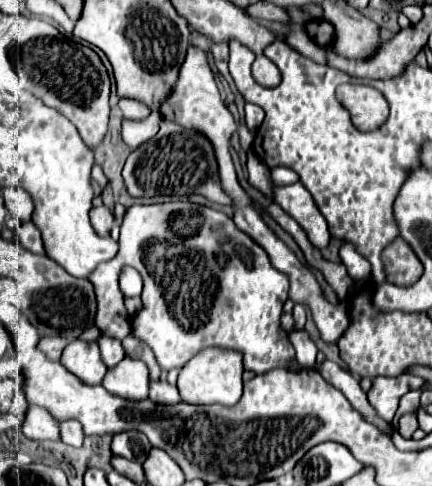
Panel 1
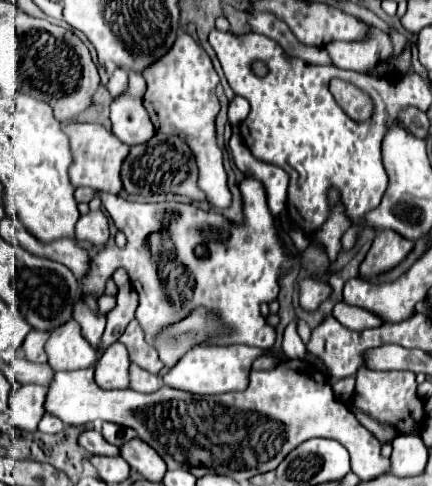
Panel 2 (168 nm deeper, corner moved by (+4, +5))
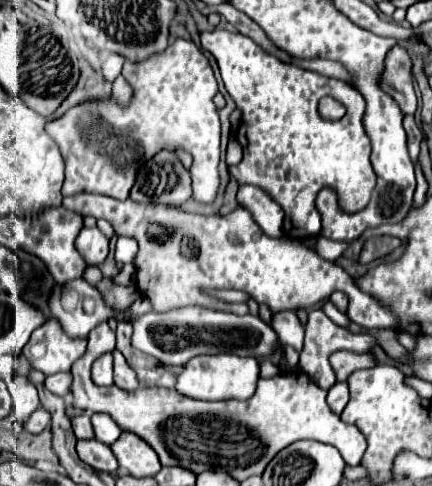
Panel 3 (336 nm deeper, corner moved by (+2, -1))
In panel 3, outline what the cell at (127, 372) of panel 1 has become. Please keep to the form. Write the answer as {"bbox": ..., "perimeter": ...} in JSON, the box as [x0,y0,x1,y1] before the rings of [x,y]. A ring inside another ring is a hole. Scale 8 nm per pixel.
{"bbox":[91,353,113,385],"perimeter":[[[111,353],[101,355],[91,367],[91,379],[95,385],[113,385],[113,371],[111,371]]]}

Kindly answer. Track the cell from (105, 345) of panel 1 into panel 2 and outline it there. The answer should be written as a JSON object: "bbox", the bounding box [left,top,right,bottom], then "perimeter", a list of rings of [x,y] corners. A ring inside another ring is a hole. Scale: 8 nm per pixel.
{"bbox":[73,299,105,349],"perimeter":[[[95,299],[77,301],[77,307],[73,309],[73,317],[81,323],[83,337],[95,349],[99,349],[101,347],[101,339],[103,339],[103,331],[105,331],[105,317],[99,313],[97,301]]]}

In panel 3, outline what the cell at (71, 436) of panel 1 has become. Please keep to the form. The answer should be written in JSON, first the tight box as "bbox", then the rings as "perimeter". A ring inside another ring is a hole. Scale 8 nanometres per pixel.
{"bbox":[23,409,51,433],"perimeter":[[[37,409],[37,411],[33,411],[33,415],[29,415],[23,429],[29,433],[41,433],[45,427],[49,427],[49,421],[51,421],[49,413],[45,409]]]}

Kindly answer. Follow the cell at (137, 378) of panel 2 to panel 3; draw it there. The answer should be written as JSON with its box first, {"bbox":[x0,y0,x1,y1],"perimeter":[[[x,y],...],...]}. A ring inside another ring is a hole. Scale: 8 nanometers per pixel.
{"bbox":[113,351,139,391],"perimeter":[[[113,351],[113,381],[117,387],[131,391],[139,387],[139,381],[135,379],[135,371],[131,371],[131,367],[125,363],[121,351]]]}

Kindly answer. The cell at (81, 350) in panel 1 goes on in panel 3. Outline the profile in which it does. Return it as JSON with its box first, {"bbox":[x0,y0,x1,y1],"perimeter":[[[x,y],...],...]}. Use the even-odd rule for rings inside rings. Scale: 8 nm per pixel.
{"bbox":[23,319,87,375],"perimeter":[[[49,319],[39,329],[33,331],[29,343],[23,347],[23,355],[27,357],[31,367],[35,367],[45,375],[53,375],[59,371],[69,371],[71,365],[83,355],[85,347],[87,347],[87,339],[83,337],[71,339],[63,335],[59,321]],[[37,343],[43,343],[43,355],[33,353],[33,347]]]}

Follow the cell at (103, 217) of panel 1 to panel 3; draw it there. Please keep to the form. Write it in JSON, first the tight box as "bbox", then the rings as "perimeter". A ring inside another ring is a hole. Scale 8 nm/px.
{"bbox":[75,227,109,265],"perimeter":[[[83,227],[83,231],[75,239],[75,247],[87,265],[103,263],[109,253],[109,241],[105,235],[101,235],[101,231],[97,227],[93,227],[93,229]]]}

